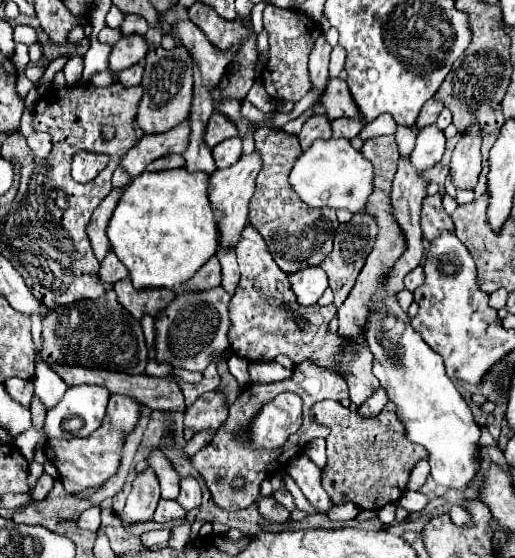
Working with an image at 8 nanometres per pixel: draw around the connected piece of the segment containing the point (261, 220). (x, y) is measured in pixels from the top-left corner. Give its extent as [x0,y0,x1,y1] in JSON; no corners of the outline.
[214,99,338,273]

